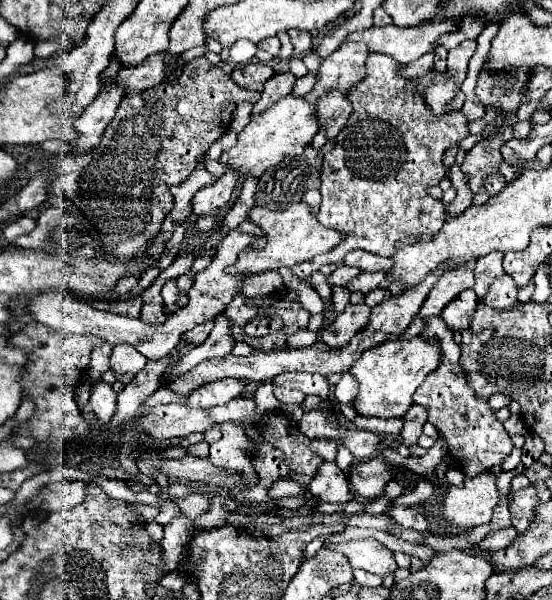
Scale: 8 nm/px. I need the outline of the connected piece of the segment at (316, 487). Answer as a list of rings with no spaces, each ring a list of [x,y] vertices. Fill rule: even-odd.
[[[324,461],[320,471],[316,471],[310,481],[310,493],[324,503],[348,503],[354,499],[354,493],[348,485],[348,477],[340,473],[336,463]]]

